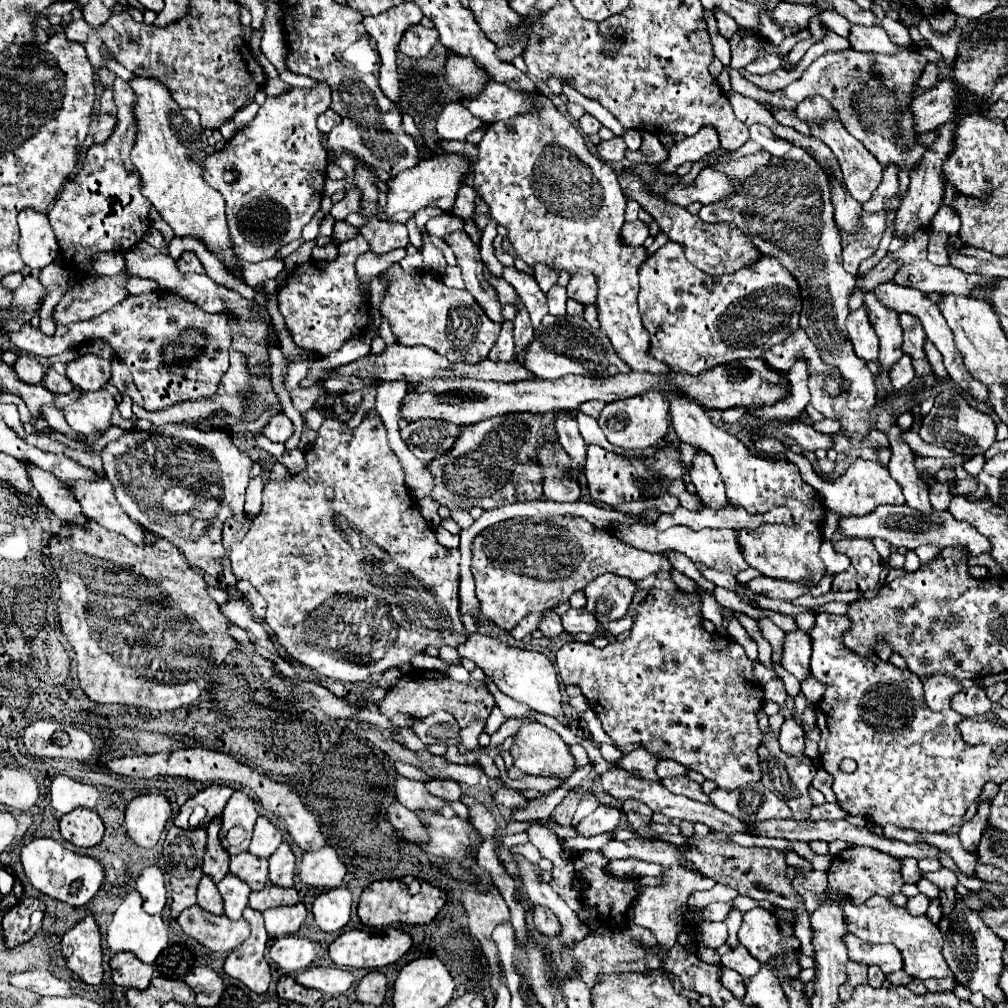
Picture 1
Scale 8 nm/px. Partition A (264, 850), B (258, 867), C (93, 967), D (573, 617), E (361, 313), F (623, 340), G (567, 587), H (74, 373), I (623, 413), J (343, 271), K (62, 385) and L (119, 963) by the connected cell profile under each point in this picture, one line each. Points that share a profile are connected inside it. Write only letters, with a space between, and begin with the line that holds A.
A
B
C
D
E J
F
G
H
I
K
L

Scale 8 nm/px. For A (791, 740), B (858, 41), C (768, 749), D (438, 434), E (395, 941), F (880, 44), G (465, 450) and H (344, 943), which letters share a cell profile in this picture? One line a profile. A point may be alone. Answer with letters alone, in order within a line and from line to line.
A
B F
C
D
E H
G

